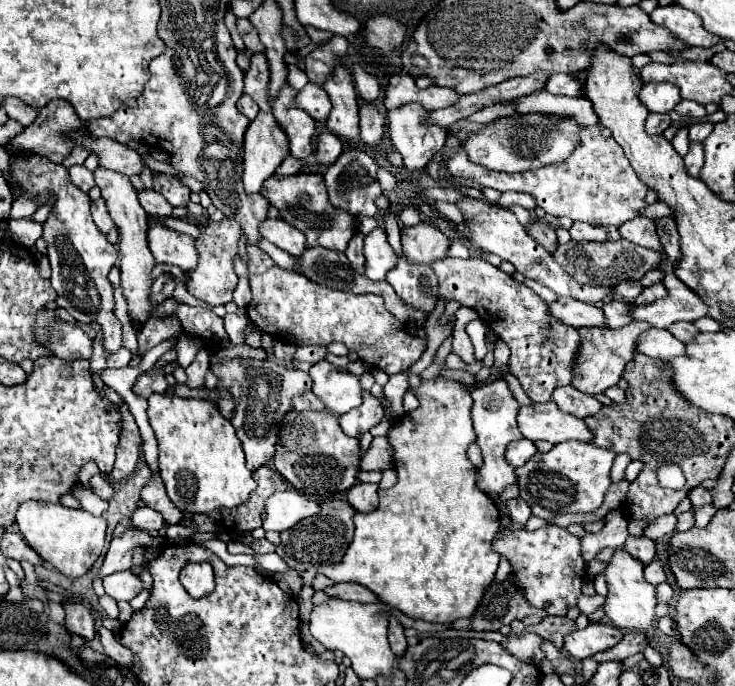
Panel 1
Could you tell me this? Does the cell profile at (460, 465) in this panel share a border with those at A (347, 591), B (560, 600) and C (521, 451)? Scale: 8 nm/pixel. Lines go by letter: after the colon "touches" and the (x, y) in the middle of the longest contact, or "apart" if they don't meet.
A: touches (361, 584)
B: touches (492, 545)
C: apart

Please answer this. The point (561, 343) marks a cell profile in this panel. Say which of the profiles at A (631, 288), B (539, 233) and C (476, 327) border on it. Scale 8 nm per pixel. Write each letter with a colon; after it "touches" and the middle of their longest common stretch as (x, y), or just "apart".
A: apart
B: apart
C: touches (484, 324)

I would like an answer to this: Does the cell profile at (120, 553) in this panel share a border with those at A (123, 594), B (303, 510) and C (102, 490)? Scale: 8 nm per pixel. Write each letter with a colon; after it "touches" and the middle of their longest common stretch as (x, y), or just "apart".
A: touches (116, 572)
B: apart
C: apart

